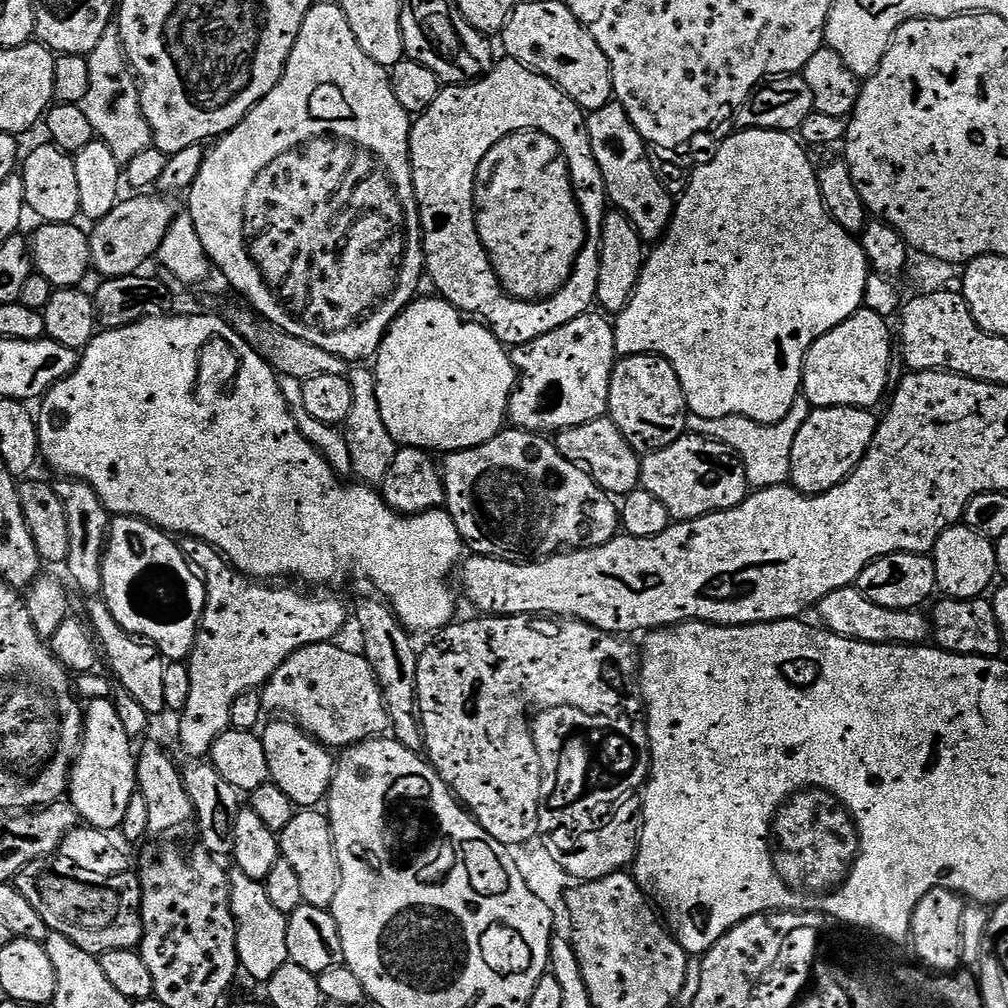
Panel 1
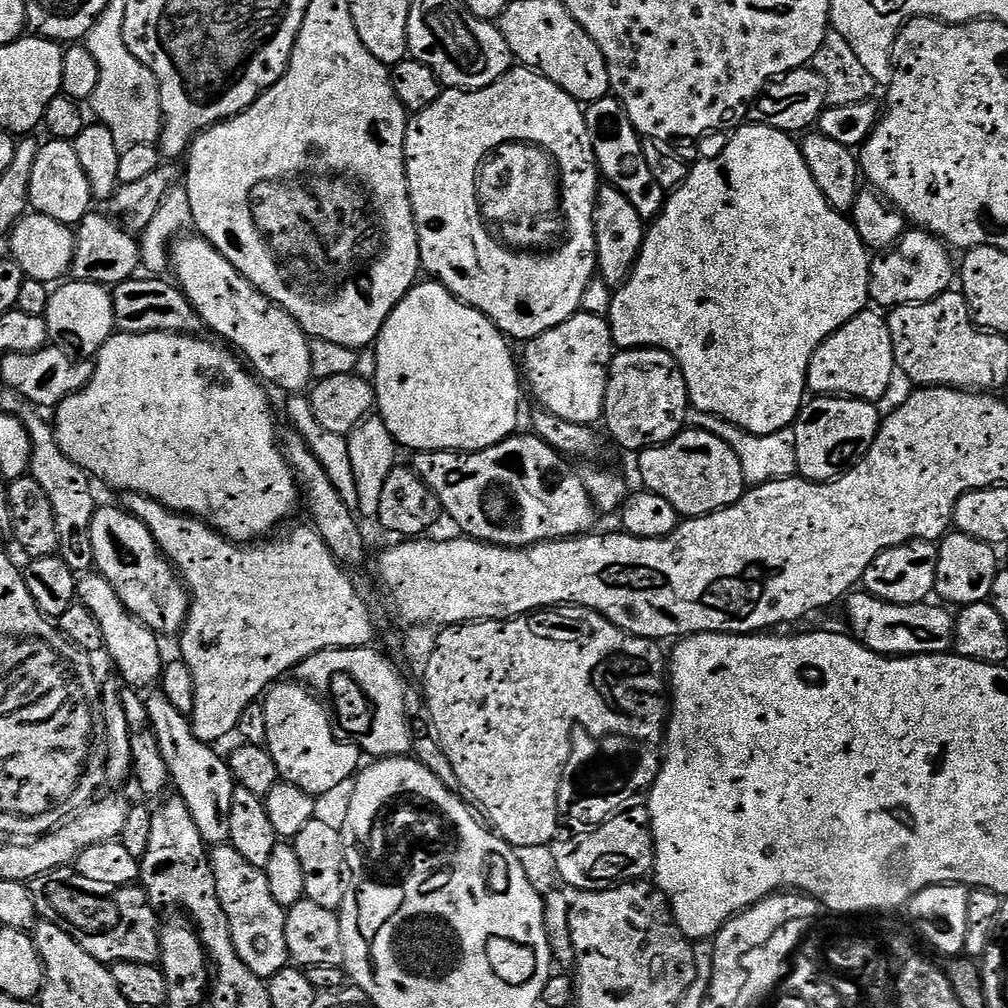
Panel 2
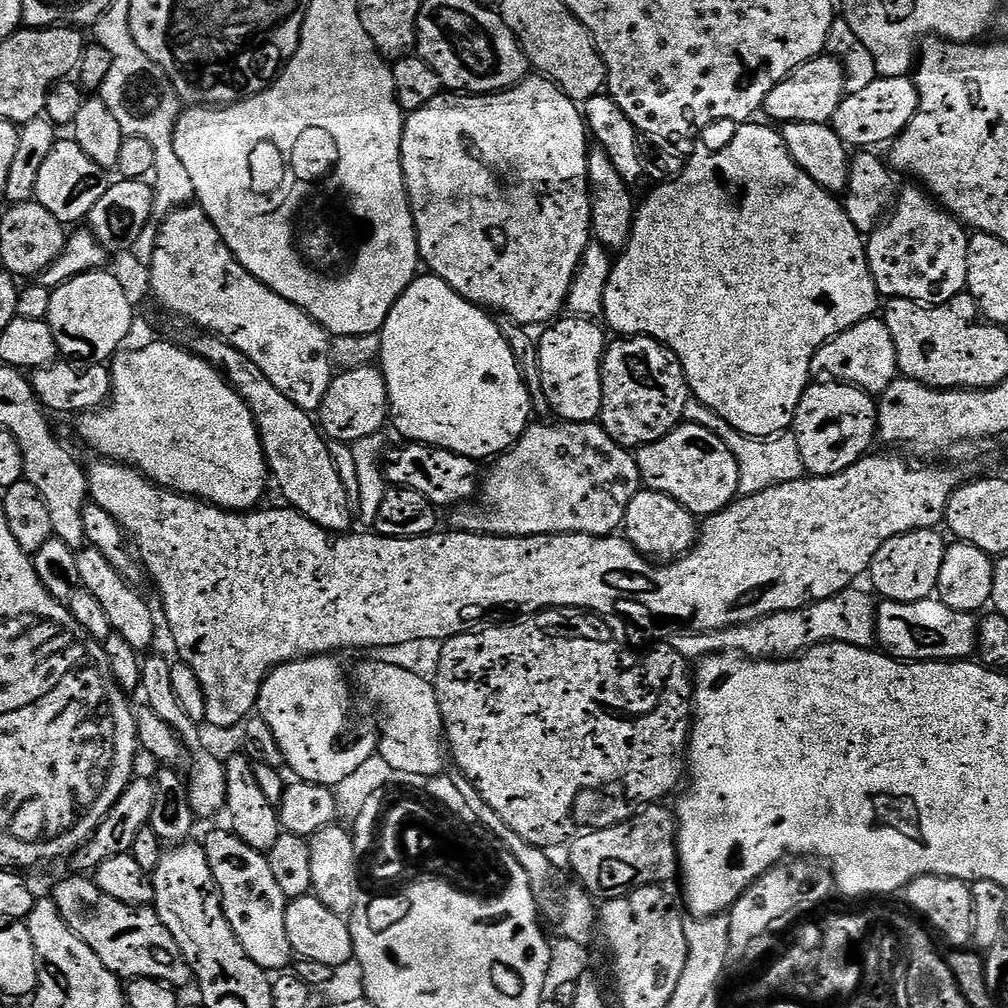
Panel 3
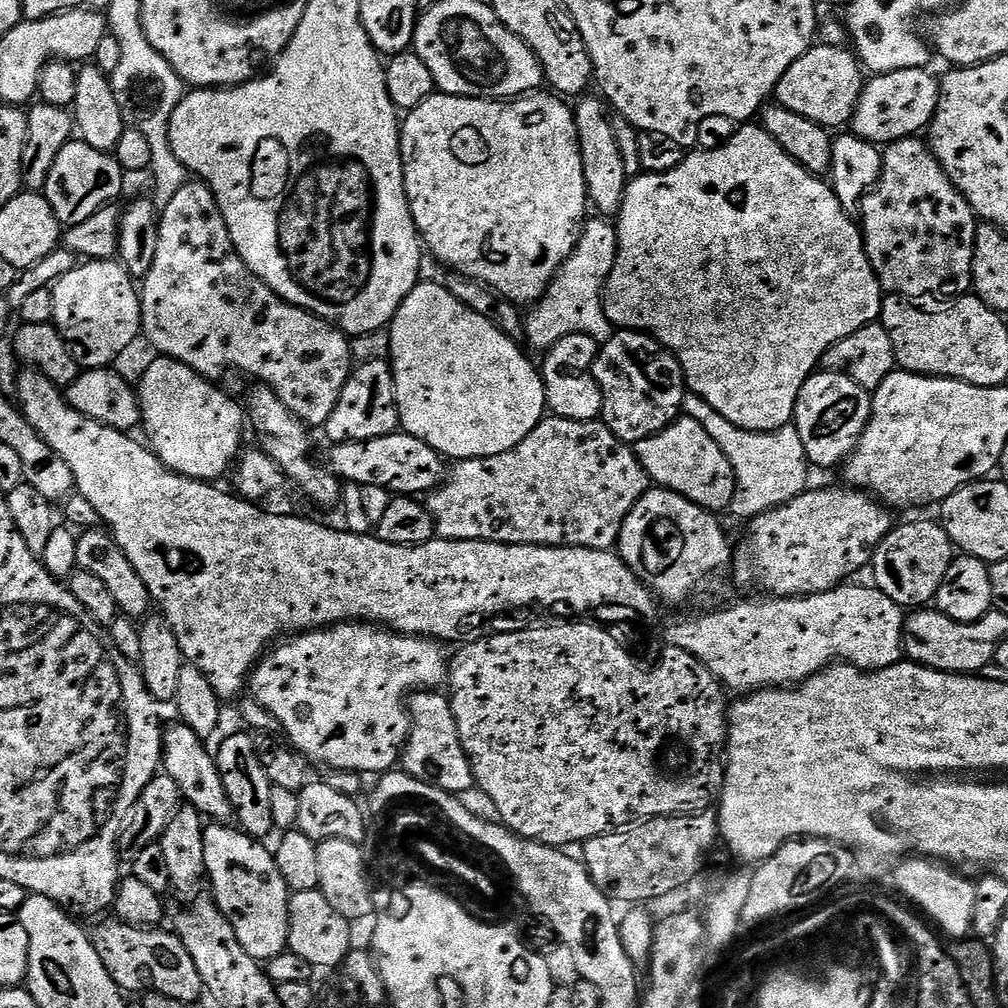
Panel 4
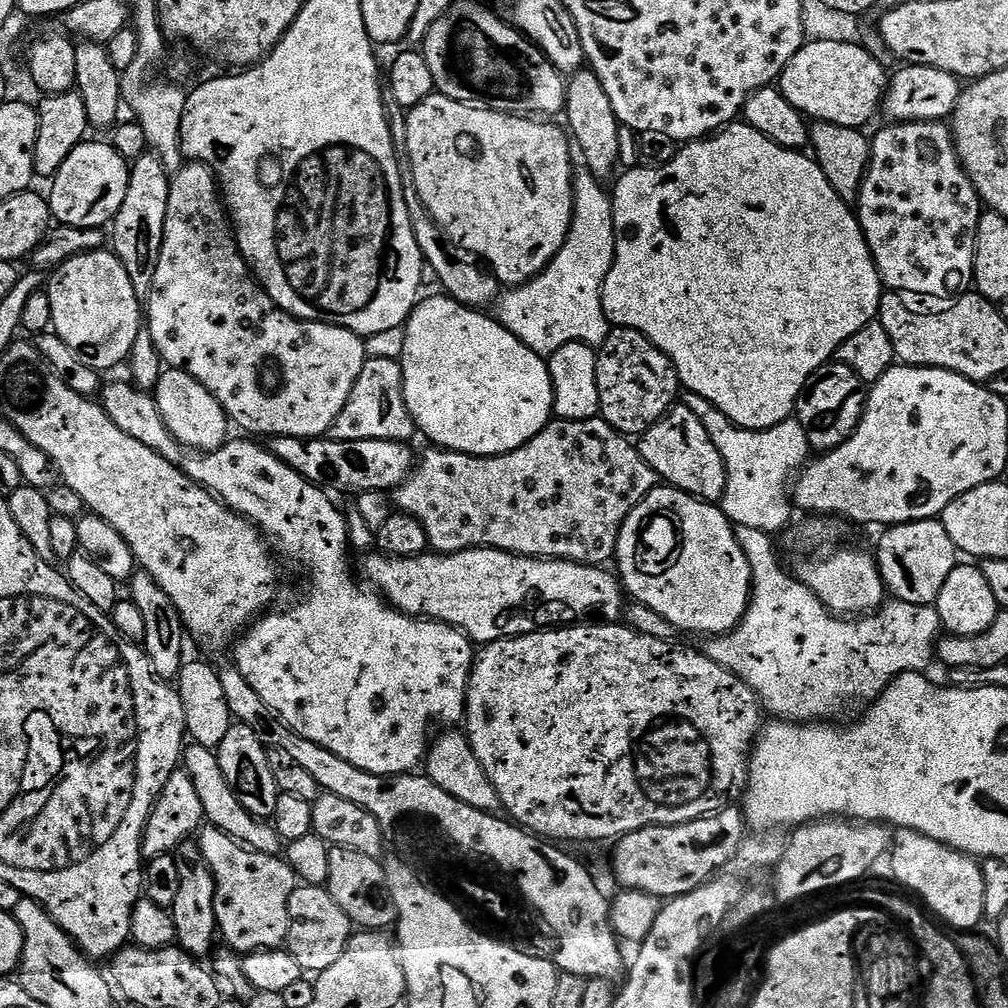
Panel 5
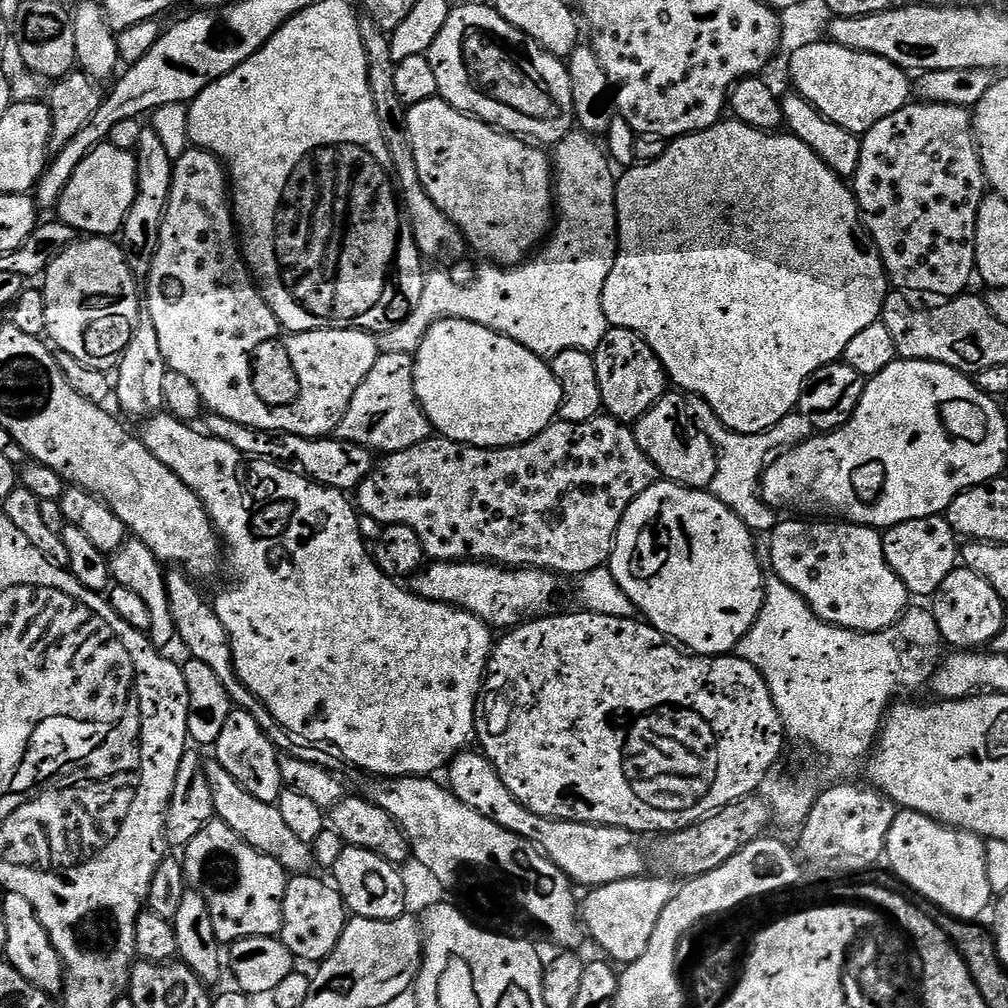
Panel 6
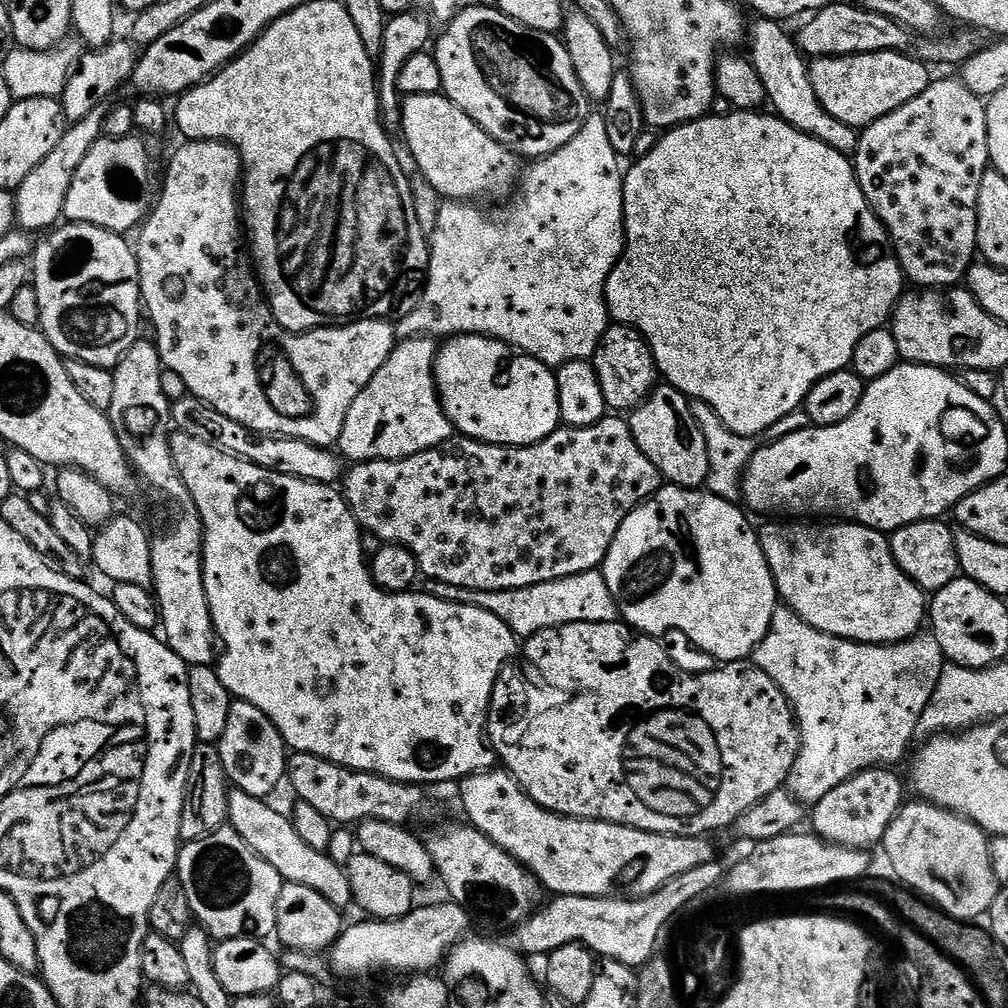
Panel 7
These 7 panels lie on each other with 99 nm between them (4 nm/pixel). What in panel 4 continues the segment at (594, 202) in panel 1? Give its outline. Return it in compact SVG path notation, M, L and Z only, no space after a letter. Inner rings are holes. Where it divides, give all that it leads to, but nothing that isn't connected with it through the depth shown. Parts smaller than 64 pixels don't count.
M537 90L527 96L510 100L434 94L403 117L400 129L400 157L404 163L404 189L408 195L410 214L416 223L416 230L423 247L425 244L446 267L452 268L448 270L488 285L500 296L511 300L517 306L531 306L543 298L550 282L556 277L556 272L578 246L580 233L584 231L584 221L590 212L586 178L582 174L582 154L578 146L575 111L571 107L567 108L564 105L567 103L559 95L544 91Z

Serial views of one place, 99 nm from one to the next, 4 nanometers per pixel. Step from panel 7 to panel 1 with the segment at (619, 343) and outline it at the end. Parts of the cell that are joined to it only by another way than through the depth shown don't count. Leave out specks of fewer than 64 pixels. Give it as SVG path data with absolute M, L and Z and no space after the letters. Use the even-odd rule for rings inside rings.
M625 356L617 359L610 378L607 419L622 430L622 438L641 454L657 452L685 435L688 427L688 403L674 366L660 356Z

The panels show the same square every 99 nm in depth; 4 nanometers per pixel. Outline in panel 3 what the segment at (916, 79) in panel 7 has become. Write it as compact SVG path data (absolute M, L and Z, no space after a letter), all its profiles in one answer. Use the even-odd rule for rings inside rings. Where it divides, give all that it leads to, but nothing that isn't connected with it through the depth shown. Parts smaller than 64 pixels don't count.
M821 54L812 60L807 60L801 68L796 68L787 78L764 100L763 115L768 115L769 121L777 125L793 124L794 122L818 122L831 124L834 112L844 101L844 68L840 60L828 54Z

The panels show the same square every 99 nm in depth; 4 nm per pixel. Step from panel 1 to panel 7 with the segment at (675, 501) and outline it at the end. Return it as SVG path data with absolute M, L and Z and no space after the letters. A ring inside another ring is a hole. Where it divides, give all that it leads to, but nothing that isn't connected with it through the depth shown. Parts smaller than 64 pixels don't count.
M667 382L661 383L652 389L639 408L631 409L628 425L634 434L634 442L638 442L638 450L642 450L646 458L654 462L669 485L694 489L707 485L710 458L706 438L692 413L692 400L683 392Z

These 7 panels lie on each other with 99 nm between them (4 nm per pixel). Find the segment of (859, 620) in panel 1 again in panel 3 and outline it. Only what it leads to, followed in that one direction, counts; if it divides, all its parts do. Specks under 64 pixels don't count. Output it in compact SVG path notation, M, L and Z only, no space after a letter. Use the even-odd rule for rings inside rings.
M938 598L918 602L881 599L876 609L876 639L887 655L905 662L966 660L977 651L980 620L970 612L955 612Z

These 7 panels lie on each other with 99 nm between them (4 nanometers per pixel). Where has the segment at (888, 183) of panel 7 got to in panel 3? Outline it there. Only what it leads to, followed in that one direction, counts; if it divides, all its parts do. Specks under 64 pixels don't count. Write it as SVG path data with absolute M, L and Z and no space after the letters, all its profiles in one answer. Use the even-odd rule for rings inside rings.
M912 186L899 193L896 207L880 227L867 237L868 265L874 286L888 300L913 300L916 304L935 306L945 304L961 295L968 287L969 229L945 212L923 187Z

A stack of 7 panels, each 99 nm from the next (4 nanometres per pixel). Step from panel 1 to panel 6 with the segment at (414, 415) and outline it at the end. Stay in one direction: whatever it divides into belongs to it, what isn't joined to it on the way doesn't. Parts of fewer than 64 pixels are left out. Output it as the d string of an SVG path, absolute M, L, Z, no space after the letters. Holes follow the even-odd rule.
M460 317L446 318L445 320L435 320L435 322L426 330L418 350L414 354L414 390L422 410L426 414L429 425L436 428L441 437L446 440L453 440L459 444L466 444L469 448L512 448L515 444L524 444L527 440L533 440L542 430L546 430L560 415L560 403L562 398L562 386L558 378L552 373L551 363L545 357L534 354L526 350L518 342L506 338L500 332L493 328L480 326L478 322L463 320Z

